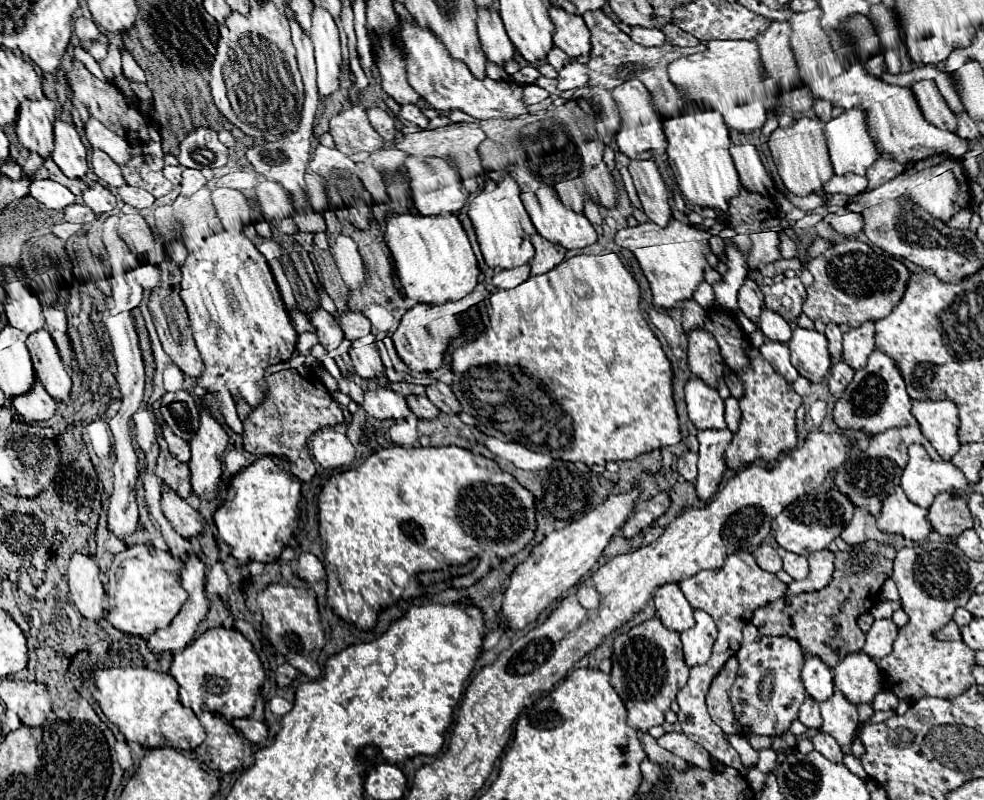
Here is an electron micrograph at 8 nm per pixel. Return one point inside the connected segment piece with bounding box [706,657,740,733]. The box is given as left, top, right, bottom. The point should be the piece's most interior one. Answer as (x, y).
(718, 699)

